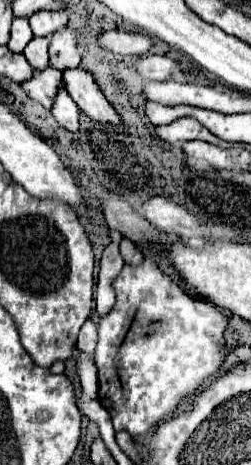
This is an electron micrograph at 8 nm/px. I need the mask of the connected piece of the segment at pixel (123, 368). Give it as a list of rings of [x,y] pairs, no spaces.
[[[144,258],[142,264],[124,264],[122,272],[112,280],[116,292],[116,304],[98,322],[98,346],[94,364],[98,368],[98,400],[108,410],[114,430],[126,430],[132,438],[142,438],[152,432],[168,414],[178,410],[182,398],[194,394],[210,376],[218,372],[224,362],[220,352],[228,316],[210,300],[190,296],[180,280],[164,274],[158,264]]]

